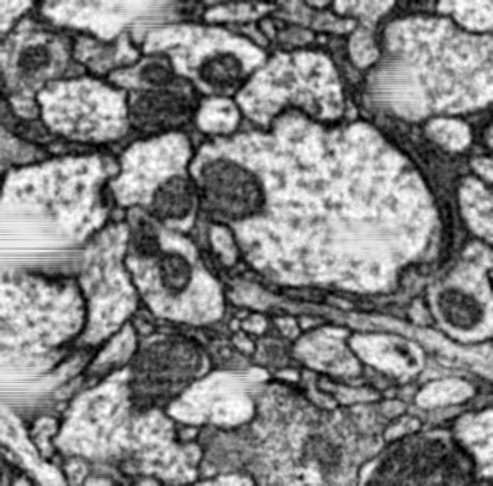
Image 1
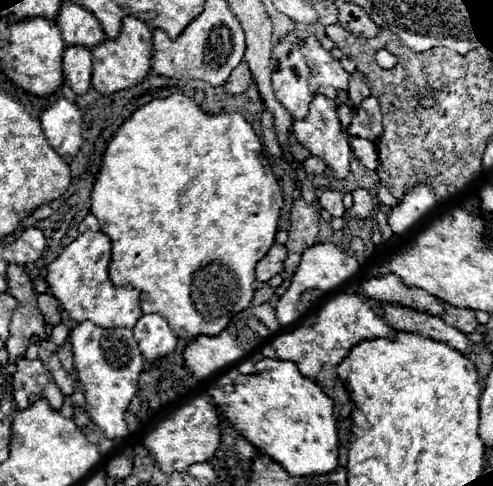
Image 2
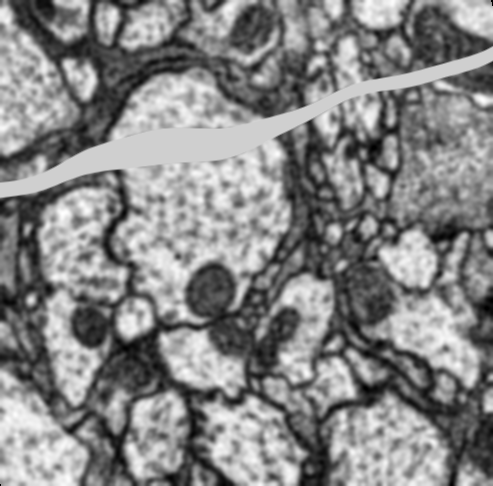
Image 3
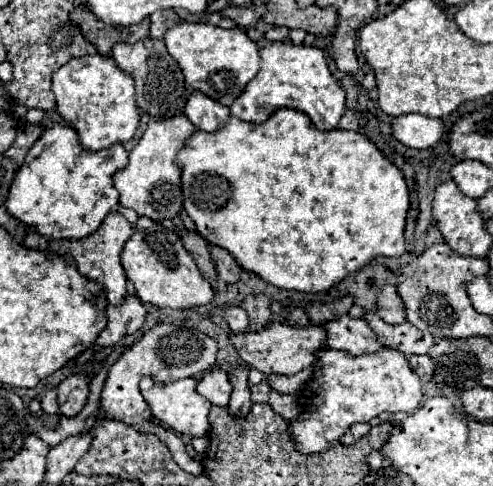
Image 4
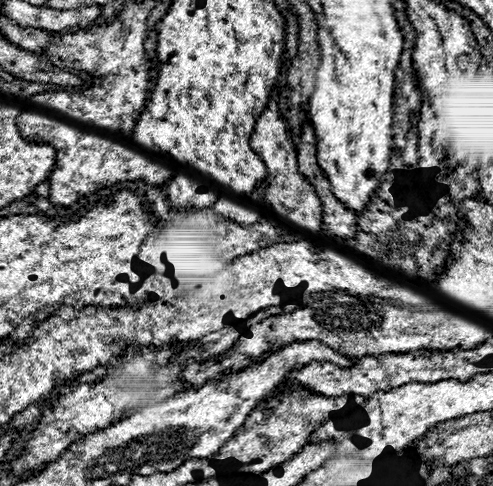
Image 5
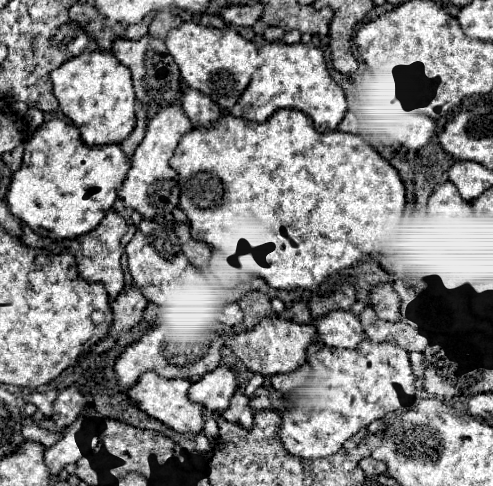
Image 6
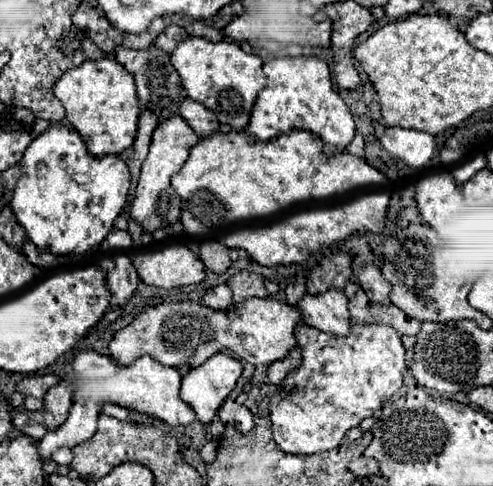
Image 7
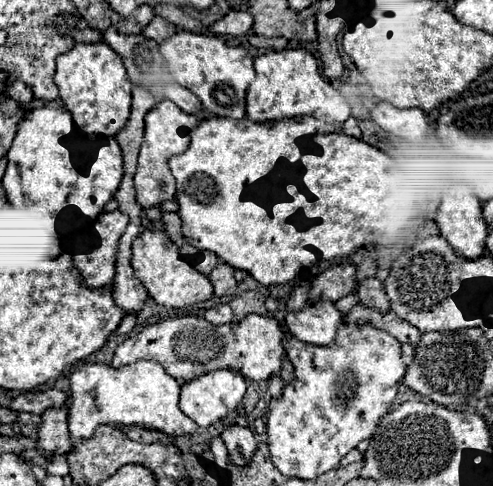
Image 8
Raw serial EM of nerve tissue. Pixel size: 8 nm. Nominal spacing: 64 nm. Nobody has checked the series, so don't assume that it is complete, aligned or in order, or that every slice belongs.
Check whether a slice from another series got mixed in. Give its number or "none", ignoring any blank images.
5

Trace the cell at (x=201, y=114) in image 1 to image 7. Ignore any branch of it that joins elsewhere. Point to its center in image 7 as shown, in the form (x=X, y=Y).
(x=196, y=115)

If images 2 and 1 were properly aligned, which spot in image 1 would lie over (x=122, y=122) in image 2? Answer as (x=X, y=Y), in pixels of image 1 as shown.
(x=422, y=185)

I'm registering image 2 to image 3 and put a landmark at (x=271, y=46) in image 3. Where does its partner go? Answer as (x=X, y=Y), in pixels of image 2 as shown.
(x=239, y=58)

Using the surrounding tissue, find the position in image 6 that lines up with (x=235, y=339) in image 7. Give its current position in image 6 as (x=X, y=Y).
(x=240, y=351)

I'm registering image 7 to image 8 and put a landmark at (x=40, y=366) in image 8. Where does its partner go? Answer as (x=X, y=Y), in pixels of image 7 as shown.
(x=38, y=346)

